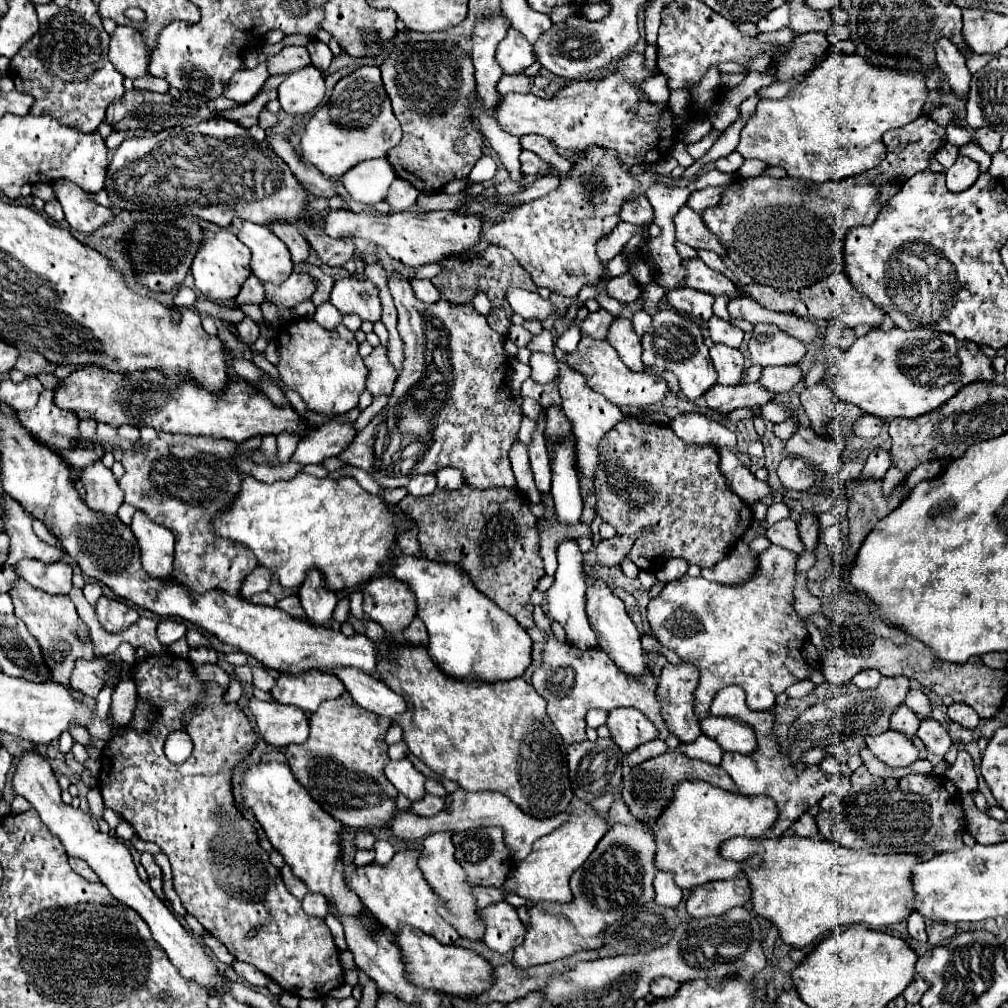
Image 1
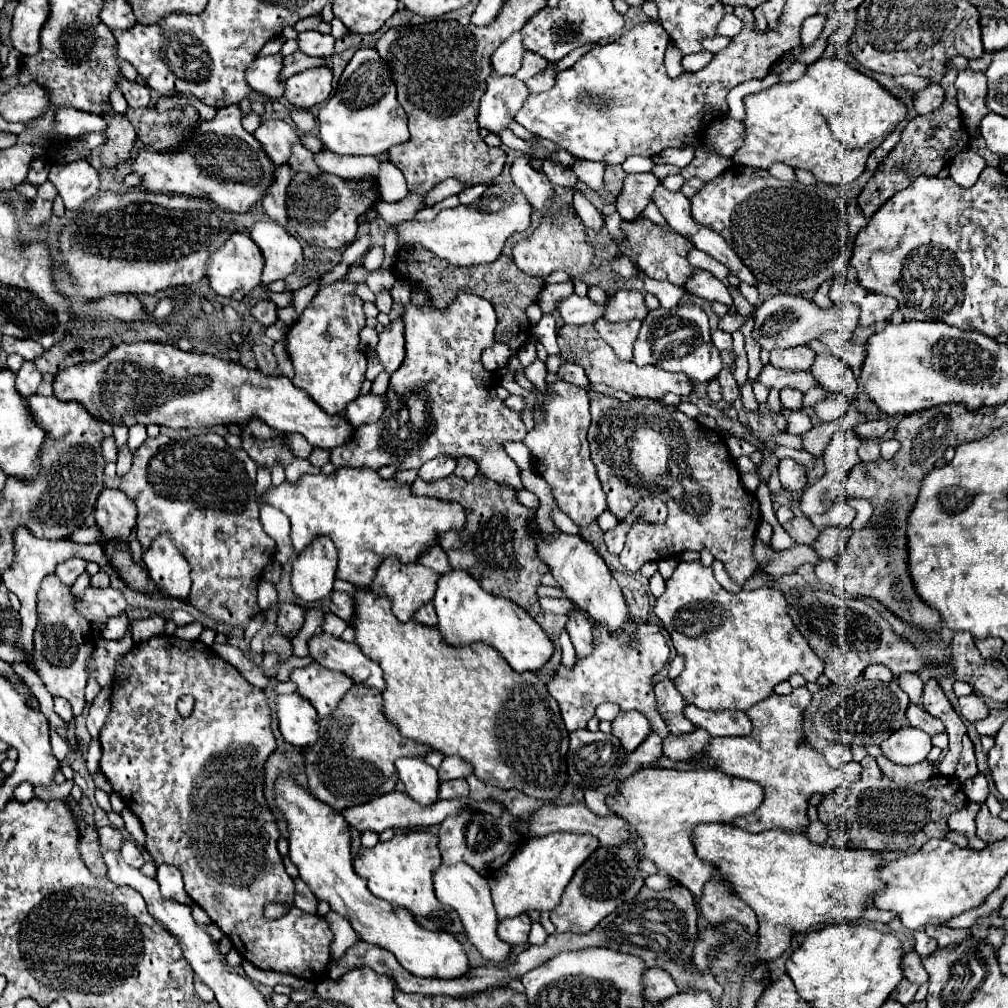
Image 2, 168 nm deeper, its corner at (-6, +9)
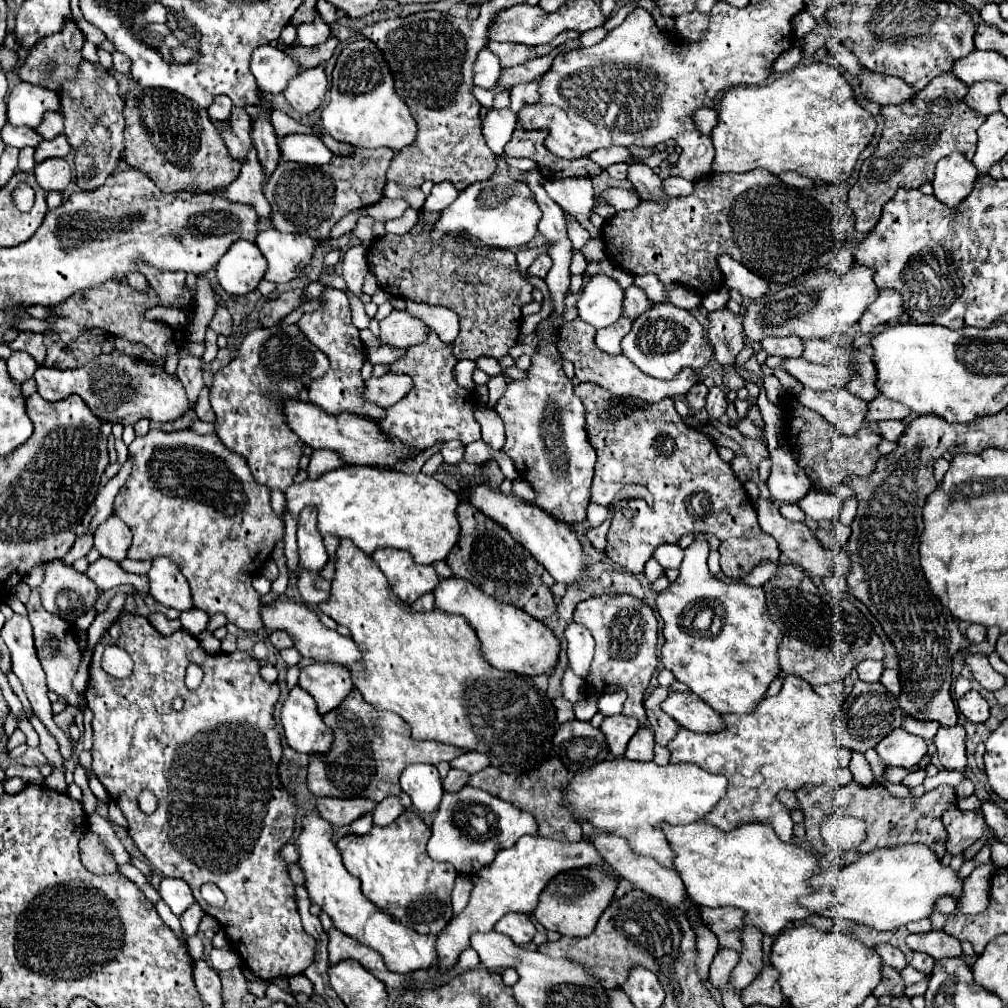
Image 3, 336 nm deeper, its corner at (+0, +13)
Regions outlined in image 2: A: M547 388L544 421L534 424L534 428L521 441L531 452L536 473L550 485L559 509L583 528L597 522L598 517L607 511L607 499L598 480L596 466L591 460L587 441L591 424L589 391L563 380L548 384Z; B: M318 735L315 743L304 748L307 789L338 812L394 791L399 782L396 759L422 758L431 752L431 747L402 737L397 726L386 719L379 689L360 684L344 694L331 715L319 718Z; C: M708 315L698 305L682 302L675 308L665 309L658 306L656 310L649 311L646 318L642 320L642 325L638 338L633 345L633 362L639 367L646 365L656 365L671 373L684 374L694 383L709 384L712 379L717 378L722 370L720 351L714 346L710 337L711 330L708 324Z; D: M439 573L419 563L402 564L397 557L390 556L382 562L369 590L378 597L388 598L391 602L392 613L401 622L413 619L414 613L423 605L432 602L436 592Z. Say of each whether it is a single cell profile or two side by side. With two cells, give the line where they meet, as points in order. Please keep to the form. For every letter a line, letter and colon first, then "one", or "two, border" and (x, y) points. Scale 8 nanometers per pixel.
A: one
B: one
C: one
D: one

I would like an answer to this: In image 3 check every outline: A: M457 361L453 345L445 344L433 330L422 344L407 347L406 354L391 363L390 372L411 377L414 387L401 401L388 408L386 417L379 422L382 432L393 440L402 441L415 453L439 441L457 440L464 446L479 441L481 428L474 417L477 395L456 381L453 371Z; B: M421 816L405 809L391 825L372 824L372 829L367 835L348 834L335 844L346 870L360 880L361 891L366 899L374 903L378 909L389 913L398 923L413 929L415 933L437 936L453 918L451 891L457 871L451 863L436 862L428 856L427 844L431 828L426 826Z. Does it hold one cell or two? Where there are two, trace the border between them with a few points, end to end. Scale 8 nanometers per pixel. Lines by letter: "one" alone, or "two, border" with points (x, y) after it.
A: one
B: one

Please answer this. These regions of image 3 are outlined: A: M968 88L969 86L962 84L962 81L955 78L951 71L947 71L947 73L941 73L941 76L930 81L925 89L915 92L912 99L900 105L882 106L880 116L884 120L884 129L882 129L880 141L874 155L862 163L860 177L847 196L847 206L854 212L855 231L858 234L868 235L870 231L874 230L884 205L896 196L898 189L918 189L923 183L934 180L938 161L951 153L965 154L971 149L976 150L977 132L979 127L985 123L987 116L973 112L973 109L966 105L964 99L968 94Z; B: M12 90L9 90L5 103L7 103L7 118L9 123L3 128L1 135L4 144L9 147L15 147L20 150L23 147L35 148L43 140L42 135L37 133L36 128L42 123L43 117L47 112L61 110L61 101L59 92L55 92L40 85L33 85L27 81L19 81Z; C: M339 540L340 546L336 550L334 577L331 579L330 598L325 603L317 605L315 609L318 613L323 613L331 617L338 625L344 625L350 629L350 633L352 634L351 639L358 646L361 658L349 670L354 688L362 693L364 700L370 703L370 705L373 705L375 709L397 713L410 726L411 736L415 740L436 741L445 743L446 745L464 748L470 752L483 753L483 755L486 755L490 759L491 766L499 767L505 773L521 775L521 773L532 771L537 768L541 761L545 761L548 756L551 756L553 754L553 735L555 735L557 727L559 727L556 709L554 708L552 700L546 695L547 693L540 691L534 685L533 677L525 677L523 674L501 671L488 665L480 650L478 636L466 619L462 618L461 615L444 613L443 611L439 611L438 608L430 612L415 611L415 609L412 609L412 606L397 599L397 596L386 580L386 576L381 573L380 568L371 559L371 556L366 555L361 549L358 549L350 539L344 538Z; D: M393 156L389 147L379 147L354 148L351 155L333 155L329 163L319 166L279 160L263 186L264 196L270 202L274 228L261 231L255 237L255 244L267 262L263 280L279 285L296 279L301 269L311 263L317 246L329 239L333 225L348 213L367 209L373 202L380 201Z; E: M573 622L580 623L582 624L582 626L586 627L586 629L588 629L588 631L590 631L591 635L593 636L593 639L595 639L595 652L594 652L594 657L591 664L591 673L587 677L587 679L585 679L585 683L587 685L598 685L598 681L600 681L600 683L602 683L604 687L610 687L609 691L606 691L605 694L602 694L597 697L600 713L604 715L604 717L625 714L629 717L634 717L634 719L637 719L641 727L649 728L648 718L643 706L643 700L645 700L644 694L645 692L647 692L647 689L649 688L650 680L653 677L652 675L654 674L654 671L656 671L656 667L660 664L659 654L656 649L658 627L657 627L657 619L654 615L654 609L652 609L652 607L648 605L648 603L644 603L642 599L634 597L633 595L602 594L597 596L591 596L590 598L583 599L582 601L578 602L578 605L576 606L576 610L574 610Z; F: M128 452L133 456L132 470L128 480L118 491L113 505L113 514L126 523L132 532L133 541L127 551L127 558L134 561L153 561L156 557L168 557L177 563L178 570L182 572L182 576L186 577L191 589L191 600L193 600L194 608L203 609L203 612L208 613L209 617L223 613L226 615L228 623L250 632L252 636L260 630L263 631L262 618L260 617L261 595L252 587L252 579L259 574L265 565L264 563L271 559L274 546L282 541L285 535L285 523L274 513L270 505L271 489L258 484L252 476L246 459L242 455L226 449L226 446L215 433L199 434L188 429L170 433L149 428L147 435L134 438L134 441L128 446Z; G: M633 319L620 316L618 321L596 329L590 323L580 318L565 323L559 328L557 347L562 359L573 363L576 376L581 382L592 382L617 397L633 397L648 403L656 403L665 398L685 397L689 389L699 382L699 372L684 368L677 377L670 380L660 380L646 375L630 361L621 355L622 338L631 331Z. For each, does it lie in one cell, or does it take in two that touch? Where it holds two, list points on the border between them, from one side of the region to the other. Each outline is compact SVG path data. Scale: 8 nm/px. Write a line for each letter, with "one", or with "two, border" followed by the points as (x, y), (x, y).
A: one
B: two, border (9, 123), (29, 125), (35, 128)
C: one
D: two, border (274, 228), (281, 232), (296, 232), (308, 235), (320, 242)
E: two, border (609, 691), (620, 689), (626, 694), (622, 706), (623, 713)
F: one
G: two, border (597, 329), (594, 334), (595, 344), (604, 352), (611, 355), (620, 355)

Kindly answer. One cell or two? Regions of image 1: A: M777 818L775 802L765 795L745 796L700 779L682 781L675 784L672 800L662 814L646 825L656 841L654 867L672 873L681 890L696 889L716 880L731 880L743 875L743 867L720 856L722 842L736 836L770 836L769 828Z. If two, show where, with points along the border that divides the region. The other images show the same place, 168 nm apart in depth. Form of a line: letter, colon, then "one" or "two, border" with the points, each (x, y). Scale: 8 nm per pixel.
A: one

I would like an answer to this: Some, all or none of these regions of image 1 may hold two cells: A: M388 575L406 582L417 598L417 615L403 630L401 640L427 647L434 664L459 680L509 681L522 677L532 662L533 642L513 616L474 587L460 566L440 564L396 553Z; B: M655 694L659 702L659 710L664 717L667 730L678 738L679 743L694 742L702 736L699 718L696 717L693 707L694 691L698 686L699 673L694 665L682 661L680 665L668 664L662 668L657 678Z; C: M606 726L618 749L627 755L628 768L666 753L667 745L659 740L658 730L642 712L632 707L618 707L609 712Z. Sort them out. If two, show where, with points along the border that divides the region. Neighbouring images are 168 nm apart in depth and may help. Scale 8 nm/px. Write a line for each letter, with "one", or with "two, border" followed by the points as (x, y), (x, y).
A: two, border (417, 615), (427, 631), (427, 646)
B: one
C: two, border (657, 738), (655, 737), (641, 743), (627, 755)

